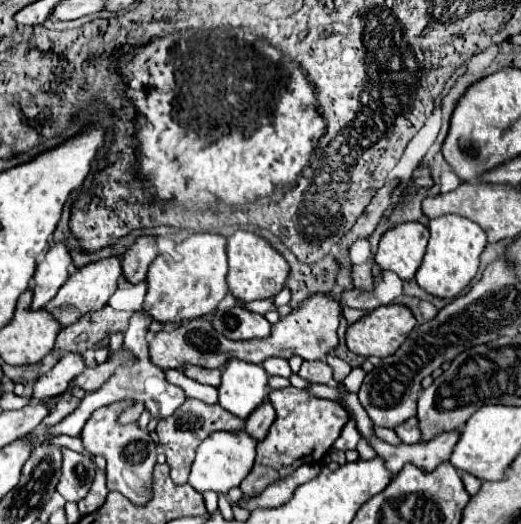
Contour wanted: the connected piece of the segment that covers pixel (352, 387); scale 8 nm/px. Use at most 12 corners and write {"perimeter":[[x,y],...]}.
{"perimeter":[[353,369],[339,385],[347,393],[357,393],[365,371]]}

